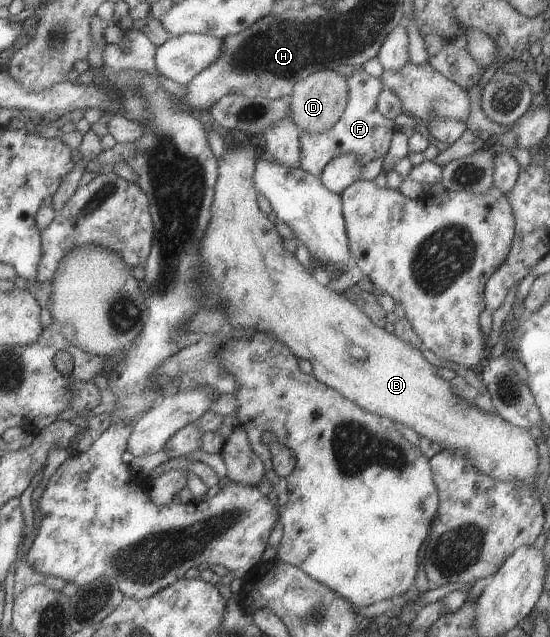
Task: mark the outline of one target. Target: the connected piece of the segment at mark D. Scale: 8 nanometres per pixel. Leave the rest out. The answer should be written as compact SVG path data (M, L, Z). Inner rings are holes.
M320 70L307 75L293 85L287 97L288 112L295 126L310 133L327 132L343 114L347 99L348 86L345 78L332 70Z

